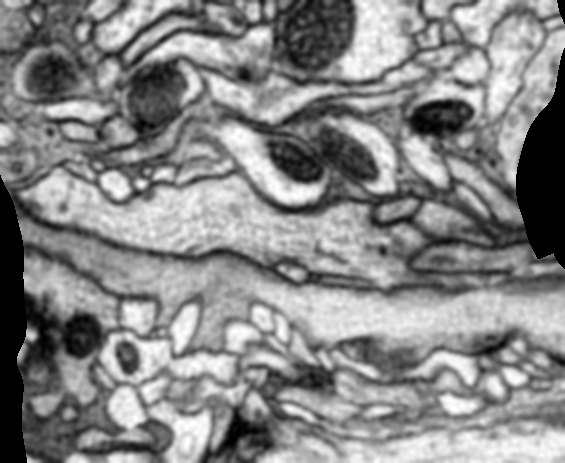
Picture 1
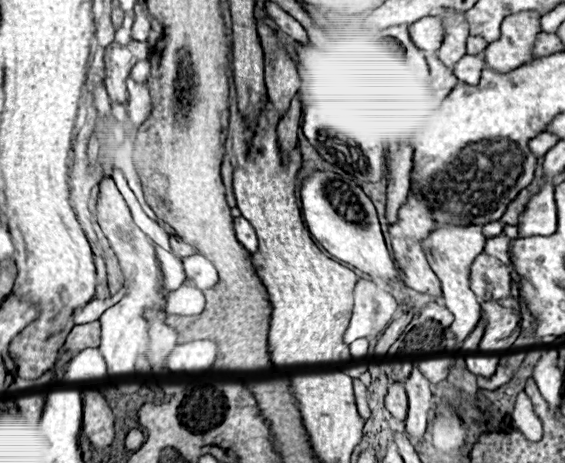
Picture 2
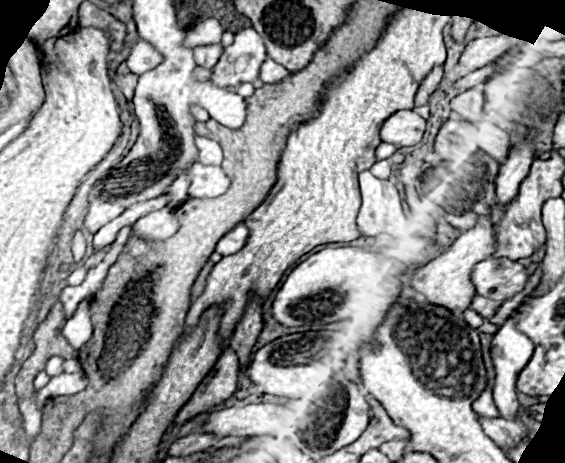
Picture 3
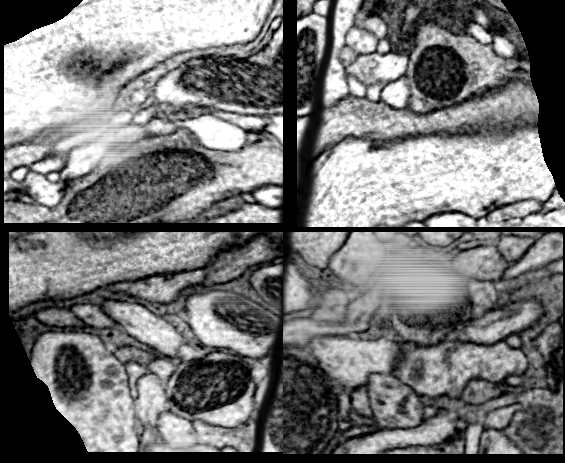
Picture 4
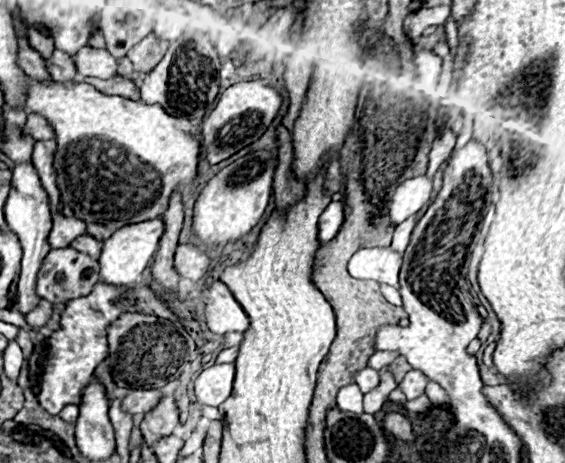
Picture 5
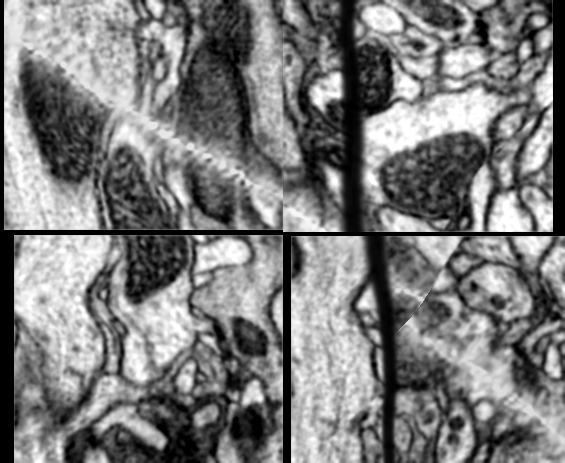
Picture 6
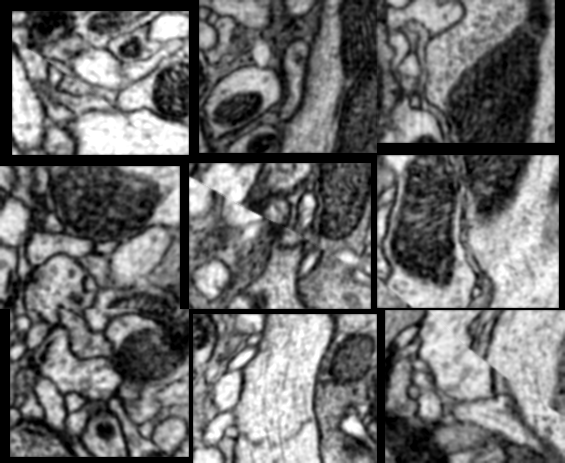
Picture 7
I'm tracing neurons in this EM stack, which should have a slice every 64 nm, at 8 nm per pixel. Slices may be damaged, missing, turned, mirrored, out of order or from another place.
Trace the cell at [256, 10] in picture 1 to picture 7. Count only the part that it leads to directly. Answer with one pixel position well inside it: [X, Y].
[97, 265]

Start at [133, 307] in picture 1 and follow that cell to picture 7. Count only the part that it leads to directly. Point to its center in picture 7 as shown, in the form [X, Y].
[353, 426]

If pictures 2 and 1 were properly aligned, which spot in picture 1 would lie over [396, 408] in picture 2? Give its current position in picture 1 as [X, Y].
[64, 131]

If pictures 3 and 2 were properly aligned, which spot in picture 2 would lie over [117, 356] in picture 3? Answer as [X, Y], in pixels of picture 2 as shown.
[185, 69]

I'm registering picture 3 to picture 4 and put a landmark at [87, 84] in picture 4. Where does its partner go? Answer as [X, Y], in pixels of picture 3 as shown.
[33, 271]

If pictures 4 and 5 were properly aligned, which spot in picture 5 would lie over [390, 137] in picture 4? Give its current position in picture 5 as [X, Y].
[317, 371]

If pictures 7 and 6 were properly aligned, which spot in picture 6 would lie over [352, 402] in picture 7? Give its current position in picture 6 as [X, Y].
[252, 383]

